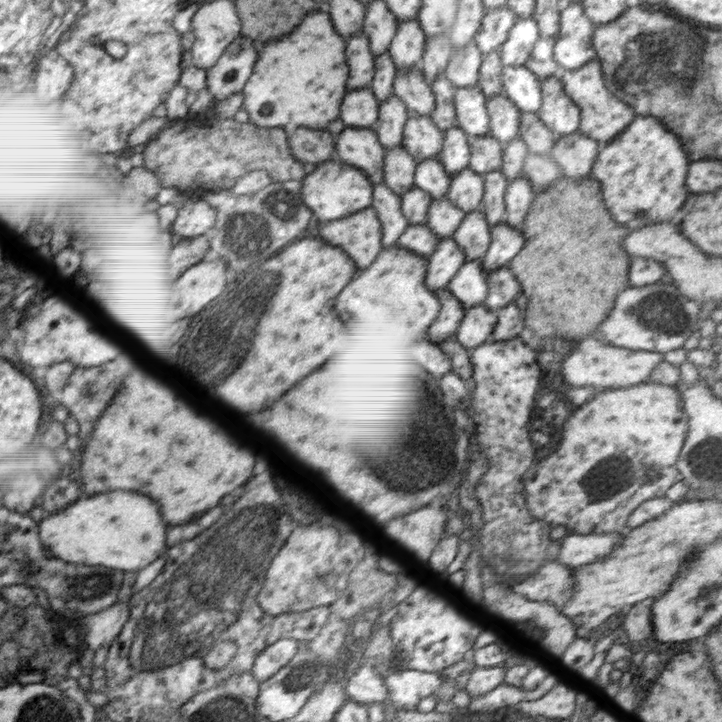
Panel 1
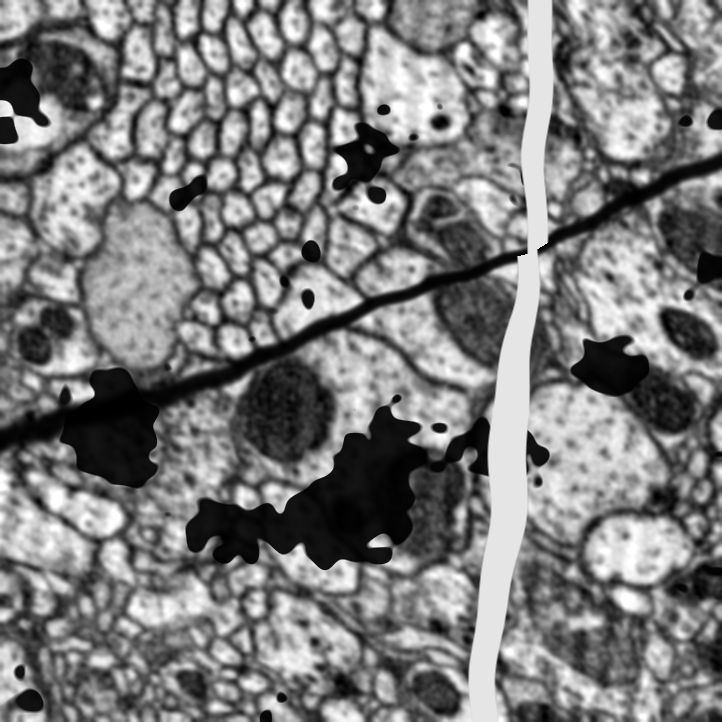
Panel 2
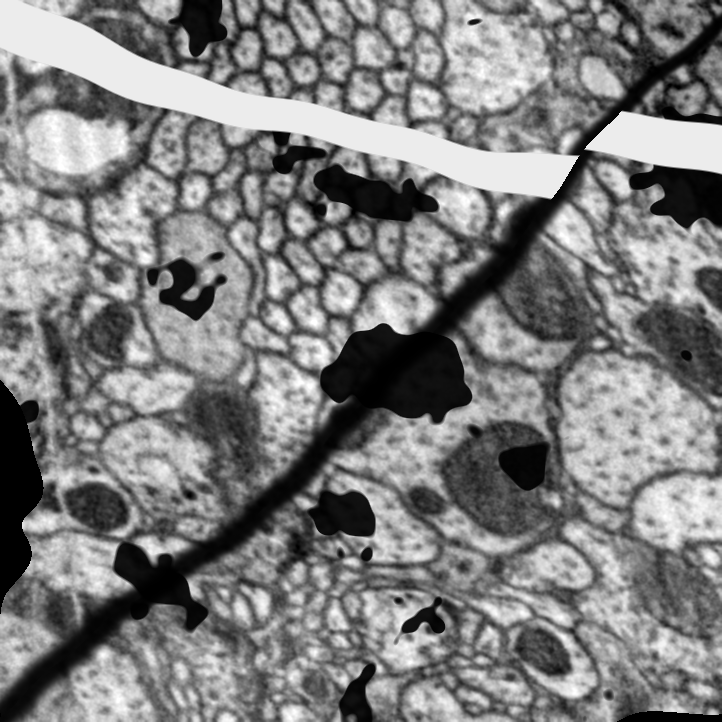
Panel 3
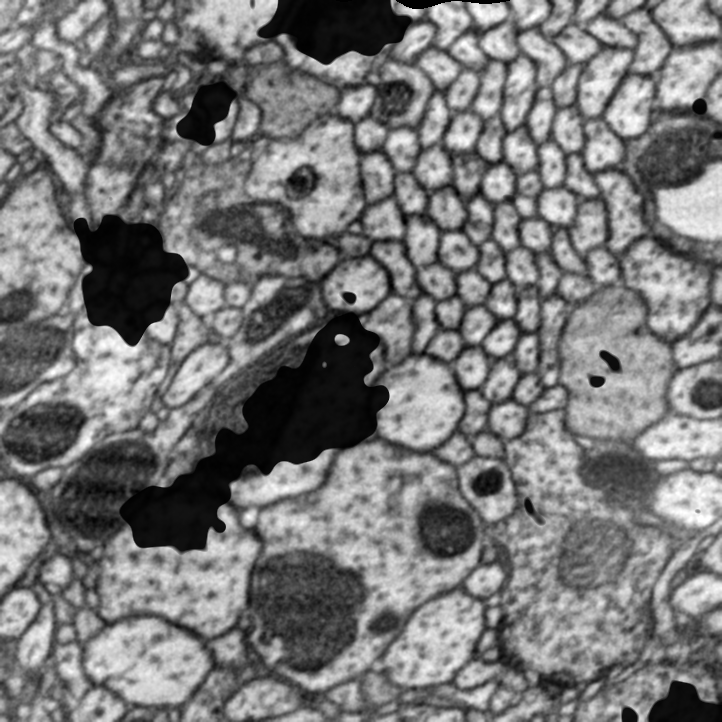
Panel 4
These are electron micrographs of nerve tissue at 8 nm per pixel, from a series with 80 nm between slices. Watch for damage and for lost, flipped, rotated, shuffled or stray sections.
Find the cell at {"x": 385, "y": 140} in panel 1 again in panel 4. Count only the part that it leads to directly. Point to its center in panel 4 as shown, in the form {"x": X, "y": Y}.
{"x": 419, "y": 242}

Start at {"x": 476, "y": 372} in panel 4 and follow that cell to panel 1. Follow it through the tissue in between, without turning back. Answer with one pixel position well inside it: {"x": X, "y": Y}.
{"x": 444, "y": 259}

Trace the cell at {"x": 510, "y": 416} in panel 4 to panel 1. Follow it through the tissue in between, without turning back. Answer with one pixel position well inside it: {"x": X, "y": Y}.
{"x": 476, "y": 324}

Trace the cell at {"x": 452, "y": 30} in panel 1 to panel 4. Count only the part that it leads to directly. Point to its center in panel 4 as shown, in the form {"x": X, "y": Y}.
{"x": 486, "y": 147}

